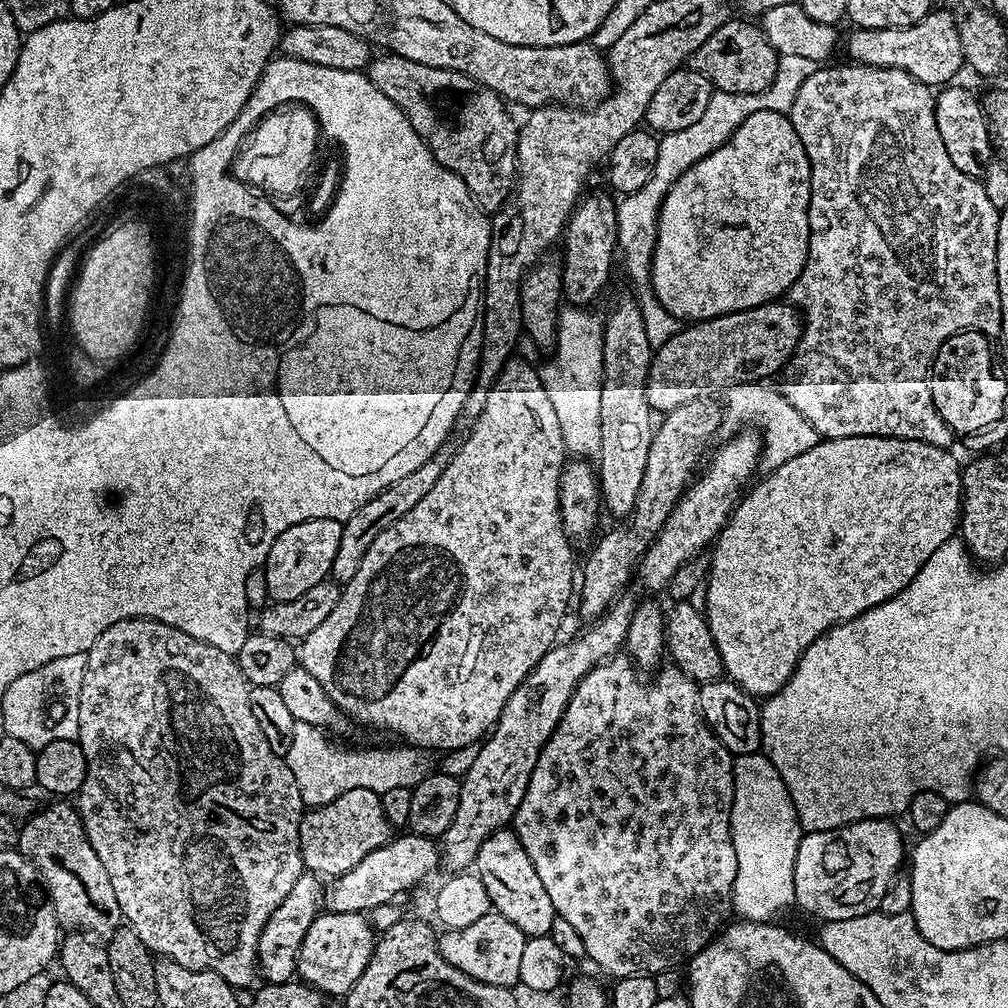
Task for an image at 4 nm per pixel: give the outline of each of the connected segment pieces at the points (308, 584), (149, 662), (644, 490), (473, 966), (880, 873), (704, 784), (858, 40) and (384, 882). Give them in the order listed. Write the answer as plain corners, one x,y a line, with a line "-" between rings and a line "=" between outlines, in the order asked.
314,518
298,522
298,526
290,526
290,530
282,530
274,546
270,546
270,554
262,565
269,597
273,601
302,598
306,590
311,590
313,586
318,586
318,582
329,579
334,554
338,554
338,542
342,542
343,529
341,521
=
130,618
122,622
114,622
114,626
106,626
106,630
102,630
102,634
98,634
98,642
94,642
94,646
90,646
87,653
86,674
82,674
82,698
78,698
78,730
80,731
78,739
82,746
82,754
86,754
86,778
78,793
78,801
80,800
78,811
80,821
84,823
90,846
94,846
94,854
98,854
98,859
106,868
107,877
110,878
110,886
114,886
114,898
118,898
120,915
138,934
138,938
142,938
142,942
148,947
148,951
157,957
173,960
178,962
178,966
189,968
195,972
213,972
232,985
233,988
243,990
255,976
258,976
256,951
258,950
258,938
266,926
266,918
270,918
270,914
274,914
274,910
278,910
278,906
282,906
282,898
286,898
286,894
290,894
290,890
294,890
298,878
306,871
304,859
300,853
300,818
306,811
306,805
300,796
298,782
290,770
287,759
274,754
274,750
270,750
270,742
266,742
266,737
262,735
262,729
259,728
258,722
254,719
254,713
250,711
248,679
242,674
235,656
210,646
205,640
199,640
182,630
178,630
172,624
147,620
146,618
=
705,398
686,402
686,406
678,406
678,410
667,413
661,419
664,421
655,425
646,470
632,515
619,525
621,528
610,529
597,542
588,561
582,564
584,581
581,584
579,581
578,584
578,604
580,600
580,616
584,622
599,620
608,611
613,600
627,589
624,587
631,580
633,583
640,557
656,541
662,526
666,526
666,518
670,518
674,506
689,487
694,473
701,467
700,459
720,428
720,416
722,420
721,405
715,399
=
495,910
488,911
470,926
450,928
441,931
438,936
440,953
442,958
446,958
446,962
450,962
450,966
462,970
462,974
478,982
510,989
515,989
520,984
519,971
525,941
524,932
518,930
518,926
510,922
510,918
=
888,818
859,820
845,828
801,835
798,858
794,862
796,904
804,907
810,915
817,916
820,922
858,918
862,914
877,911
882,902
882,894
886,894
890,882
901,871
900,863
903,860
905,863
906,860
904,836
892,823
893,821
=
624,654
605,660
584,675
554,734
546,742
538,758
538,766
534,766
534,774
530,774
530,786
526,786
526,794
518,806
514,821
516,837
522,842
526,854
530,854
530,862
534,862
538,878
542,878
542,886
546,886
546,894
550,894
550,902
554,902
556,914
566,918
566,922
570,922
570,926
578,930
584,956
592,959
602,971
609,972
612,978
657,974
656,972
664,972
675,964
683,965
689,958
697,956
716,939
733,915
732,891
738,870
730,826
734,802
734,756
726,746
722,746
700,712
700,689
697,681
691,680
681,668
675,666
661,667
651,677
652,684
643,684
639,678
641,679
631,659
=
933,10
914,26
905,28
856,28
848,36
847,59
870,68
893,68
910,74
929,86
948,86
965,67
962,38
958,36
957,19
951,11
=
408,830
403,834
393,835
378,850
370,850
358,866
346,870
346,874
333,876
324,888
323,907
329,912
362,912
374,910
374,906
382,906
382,902
390,902
400,898
403,892
420,884
432,871
442,864
442,852
437,841
430,836
420,836

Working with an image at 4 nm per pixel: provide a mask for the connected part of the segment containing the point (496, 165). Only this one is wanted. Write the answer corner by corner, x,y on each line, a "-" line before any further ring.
391,54
377,55
368,65
366,74
370,82
374,82
374,86
378,86
382,94
386,94
386,98
390,98
390,102
404,111
410,126
414,126
417,134
424,139
437,162
451,172
458,173
462,182
466,182
470,194
481,208
499,210
504,207
516,182
518,124
517,121
512,121
512,116
508,113
509,105
498,93
491,92
485,84
479,84
461,72
426,66
422,62
410,62
410,58

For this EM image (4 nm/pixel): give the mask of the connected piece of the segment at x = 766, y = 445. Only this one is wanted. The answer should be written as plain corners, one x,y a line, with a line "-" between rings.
757,382
755,384
736,384
727,389
722,396
722,404
726,409
726,416
733,420
736,426
751,426
759,431
762,437
759,467
765,473
775,471
791,458
798,458
798,454
806,454
815,444
820,443
821,436
798,414
798,410
782,406
782,396
779,391
771,388
771,383

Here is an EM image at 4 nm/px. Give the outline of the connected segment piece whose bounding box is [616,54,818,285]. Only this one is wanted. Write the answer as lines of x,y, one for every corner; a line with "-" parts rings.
799,54
780,56
774,83
764,92
730,94
713,91
710,106
706,106
706,114
702,114
698,122
686,126
686,130
666,132
659,137
658,162
654,162
654,174
650,182
646,182
642,190
627,193
616,206
616,238
622,260
624,256
624,268
628,271
630,279
644,285
649,283
652,275
652,253
655,250
656,232
660,224
660,208
667,192
678,182
682,174
690,170
700,159
718,150
755,111
791,113
794,98
798,98
798,90
802,90
802,82
806,82
806,78
810,78
810,74
814,74
817,67
817,61
802,58

